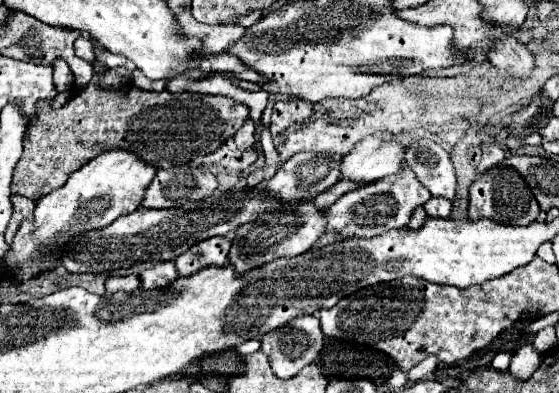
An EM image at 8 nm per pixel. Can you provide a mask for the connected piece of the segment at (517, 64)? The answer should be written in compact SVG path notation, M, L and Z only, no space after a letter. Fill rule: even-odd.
M501 36L485 52L487 52L487 58L497 68L509 70L511 76L527 78L529 70L533 68L533 54L523 46L525 44L519 42L515 36Z

